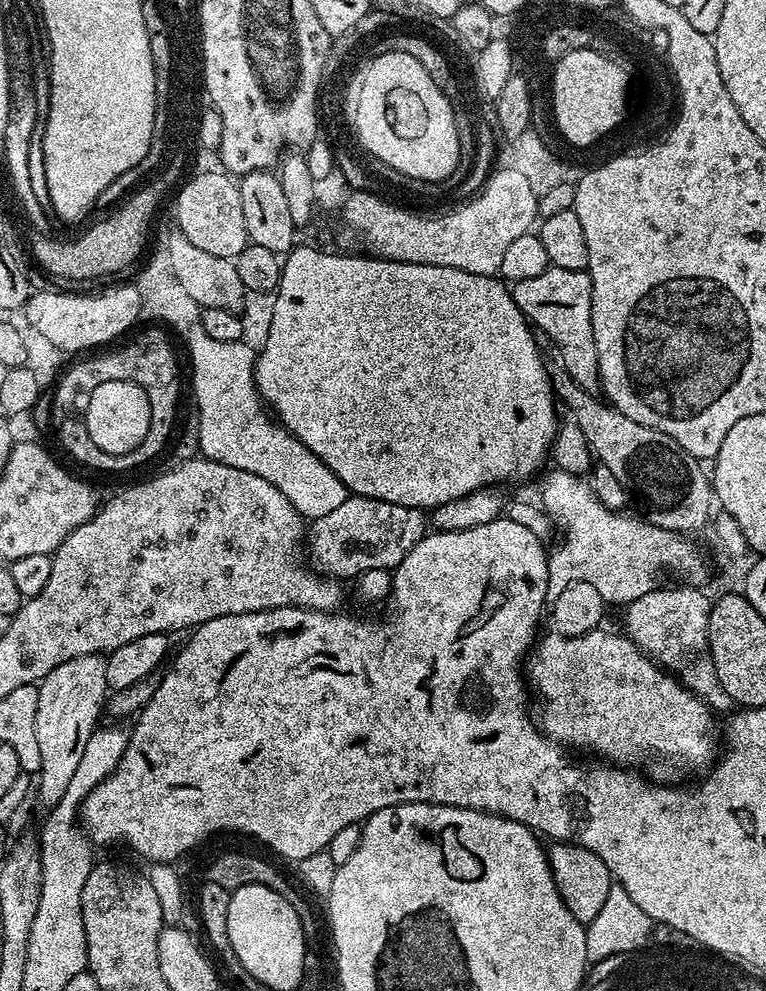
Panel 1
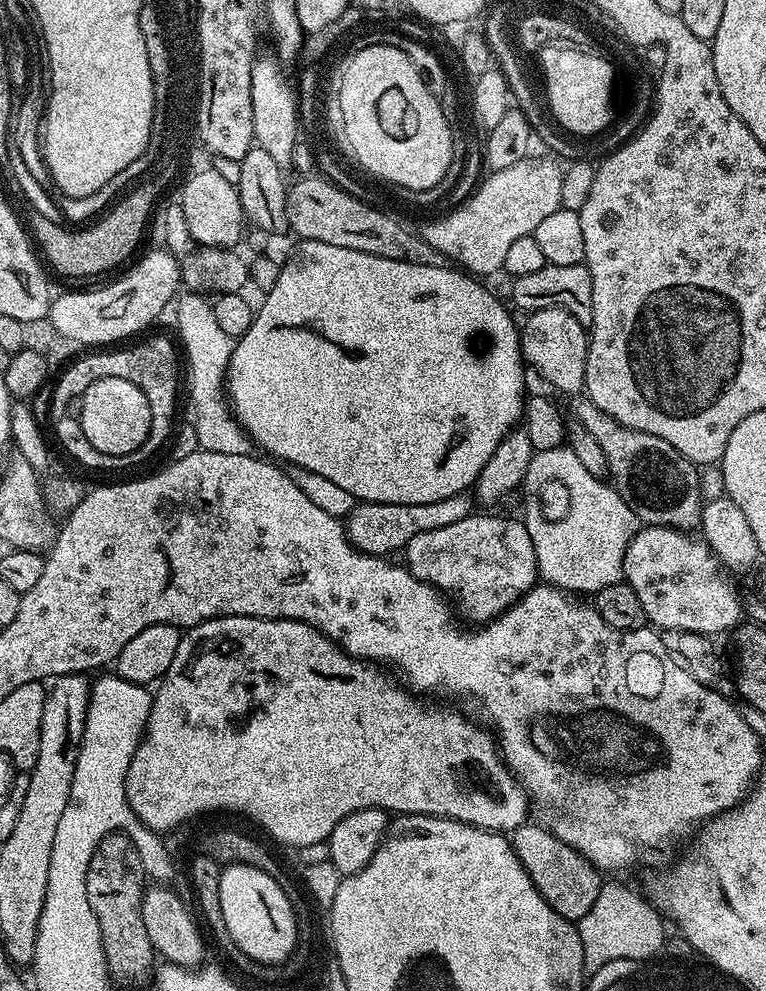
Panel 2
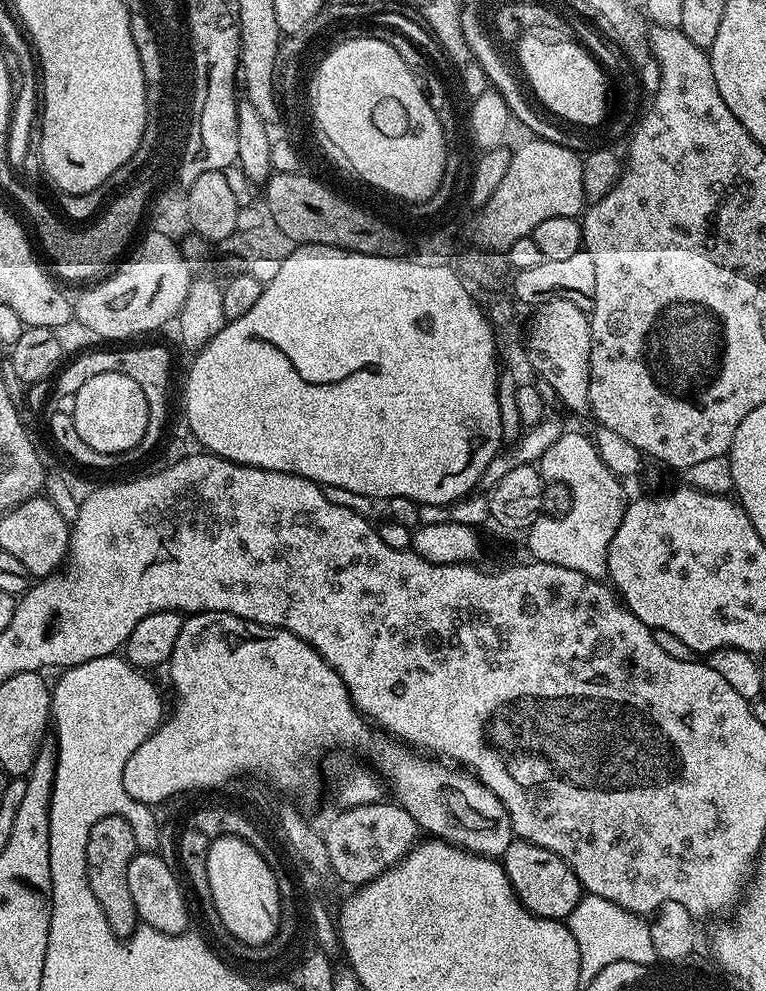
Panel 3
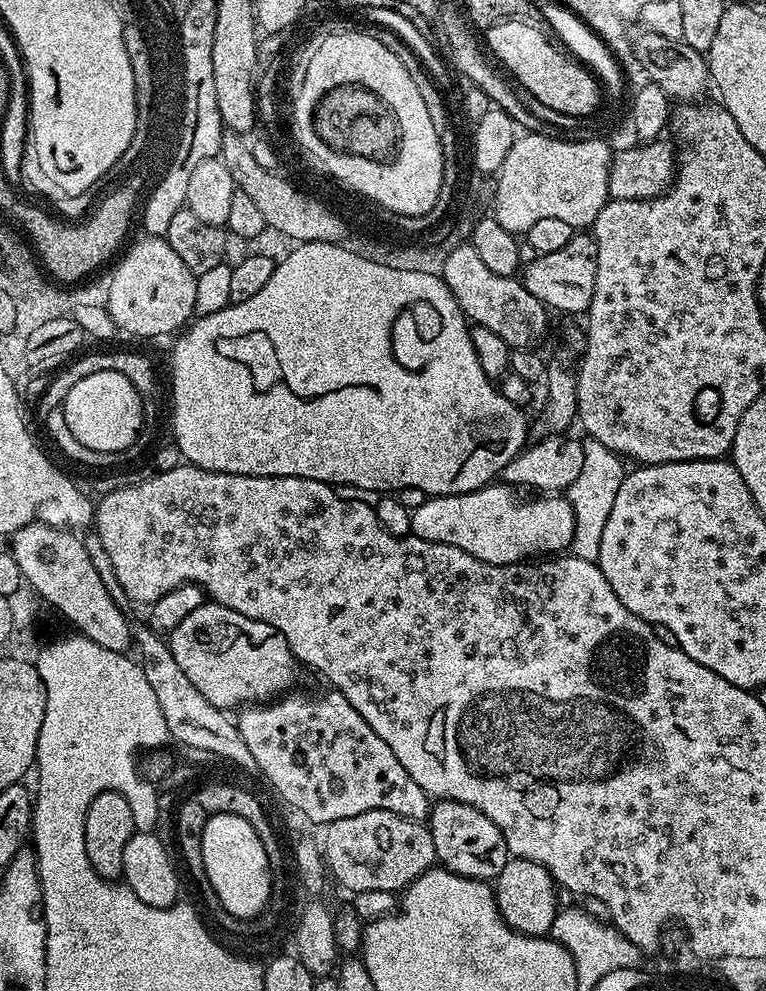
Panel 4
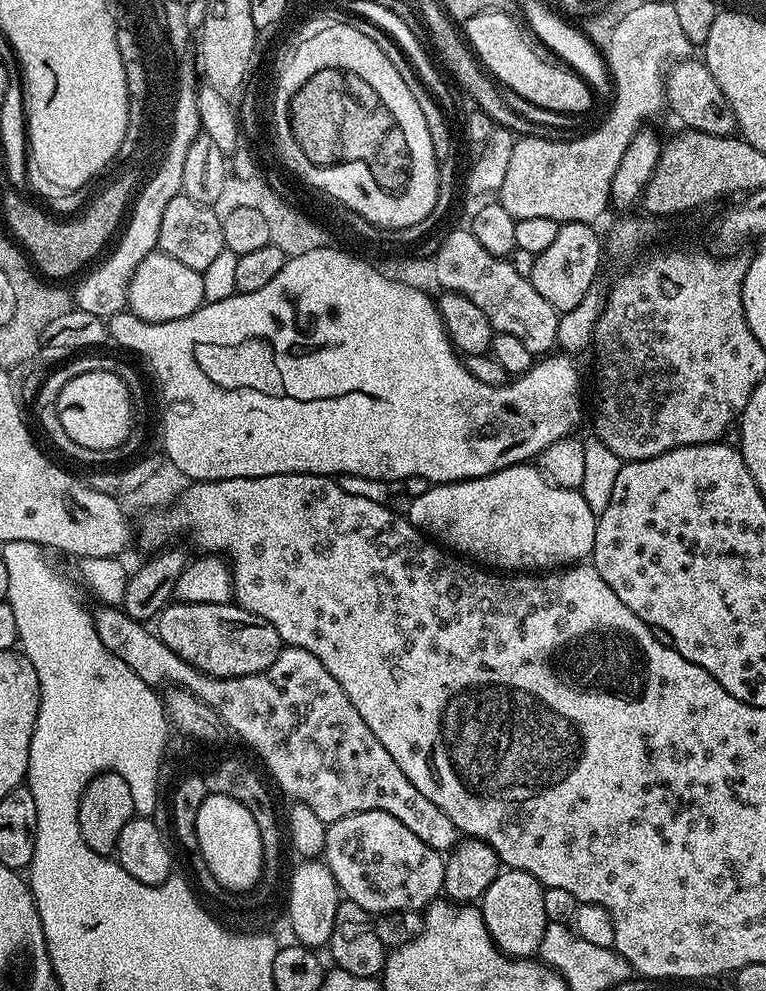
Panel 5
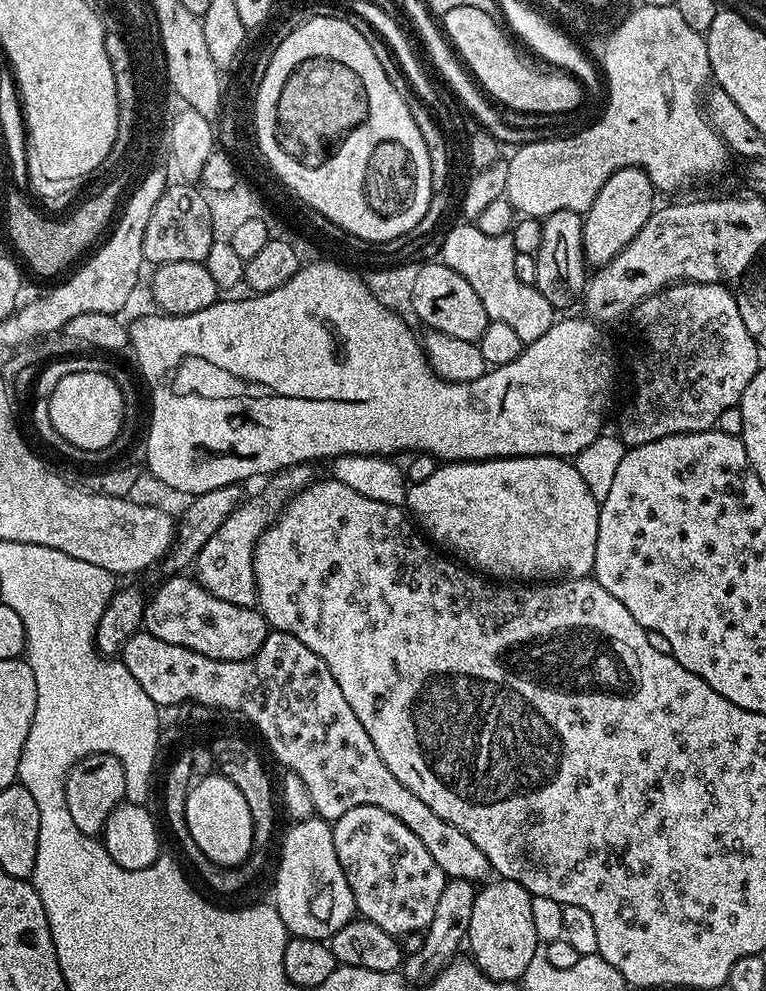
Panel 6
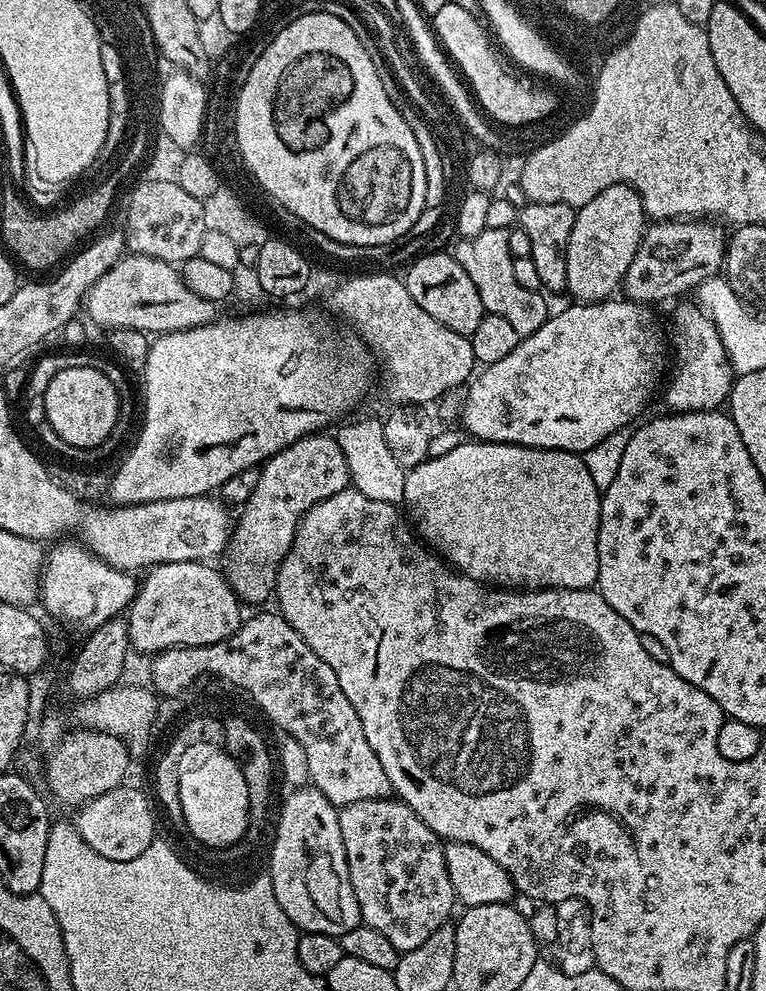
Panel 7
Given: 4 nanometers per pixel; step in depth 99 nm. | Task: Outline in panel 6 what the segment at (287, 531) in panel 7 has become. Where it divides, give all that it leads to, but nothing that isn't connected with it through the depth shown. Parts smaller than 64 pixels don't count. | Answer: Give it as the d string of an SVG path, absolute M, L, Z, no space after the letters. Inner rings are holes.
M295 464L293 468L286 468L283 472L275 473L267 481L268 484L257 496L250 495L218 526L214 538L202 546L202 550L196 555L194 565L194 578L214 598L222 598L226 602L234 602L236 606L251 608L257 603L256 571L256 543L260 541L261 534L268 529L281 508L300 492L308 484L313 483L314 470L312 464Z

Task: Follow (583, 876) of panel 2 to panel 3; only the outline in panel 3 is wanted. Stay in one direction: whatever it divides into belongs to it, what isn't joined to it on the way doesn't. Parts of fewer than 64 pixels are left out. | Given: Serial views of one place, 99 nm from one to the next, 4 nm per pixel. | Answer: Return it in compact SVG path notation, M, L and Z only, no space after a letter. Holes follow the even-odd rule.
M513 838L510 846L506 846L502 863L514 894L520 899L522 906L526 906L526 910L530 910L535 916L564 922L574 906L578 906L582 895L578 878L571 866L558 858L558 854L554 854L554 850L546 850L546 846Z

